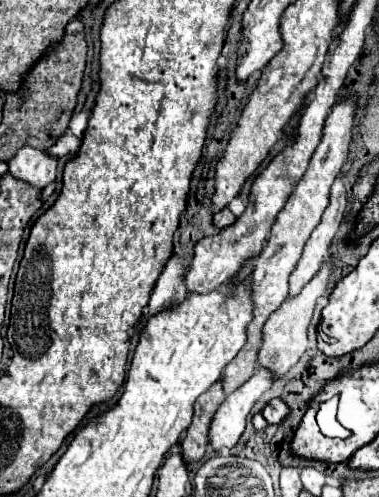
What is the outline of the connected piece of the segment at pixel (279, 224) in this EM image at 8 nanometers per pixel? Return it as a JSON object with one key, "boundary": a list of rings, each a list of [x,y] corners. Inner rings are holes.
{"boundary":[[[346,98],[346,100],[338,102],[332,108],[332,112],[330,112],[330,116],[326,120],[326,126],[324,126],[322,142],[318,144],[316,152],[312,154],[308,170],[304,172],[302,180],[298,182],[298,186],[290,194],[288,202],[284,204],[282,212],[278,214],[278,220],[276,220],[276,224],[272,228],[272,234],[270,234],[270,240],[264,246],[264,250],[260,252],[260,256],[256,258],[256,266],[254,266],[254,272],[252,272],[252,278],[250,278],[250,290],[252,290],[252,302],[254,302],[254,318],[252,318],[252,322],[246,328],[248,340],[246,340],[244,348],[238,352],[238,356],[222,372],[220,382],[222,382],[224,394],[234,392],[256,370],[256,354],[258,354],[258,348],[262,344],[262,326],[268,320],[268,316],[274,310],[278,310],[280,304],[286,300],[286,296],[288,296],[288,276],[296,268],[296,264],[298,264],[298,260],[302,256],[302,248],[304,248],[306,240],[310,238],[312,230],[320,222],[320,216],[322,216],[322,212],[328,206],[330,186],[336,180],[342,164],[348,158],[348,148],[350,148],[350,140],[352,140],[354,112],[356,112],[356,100],[354,98]]]}

